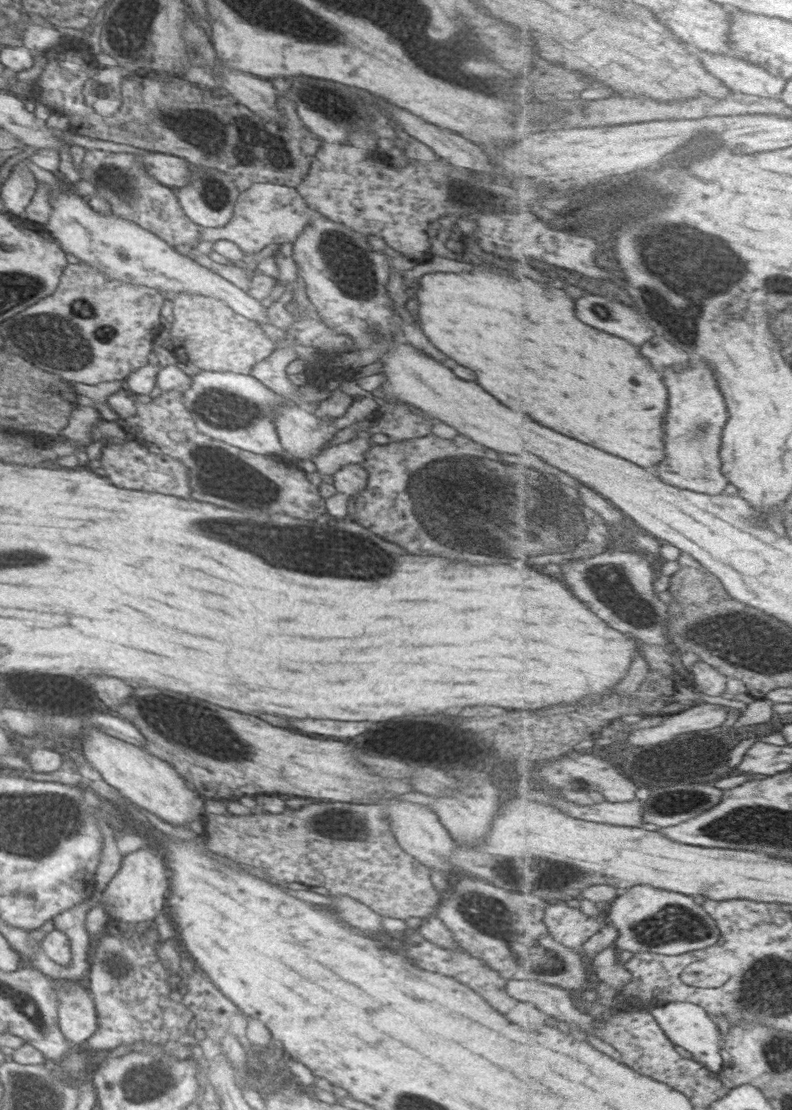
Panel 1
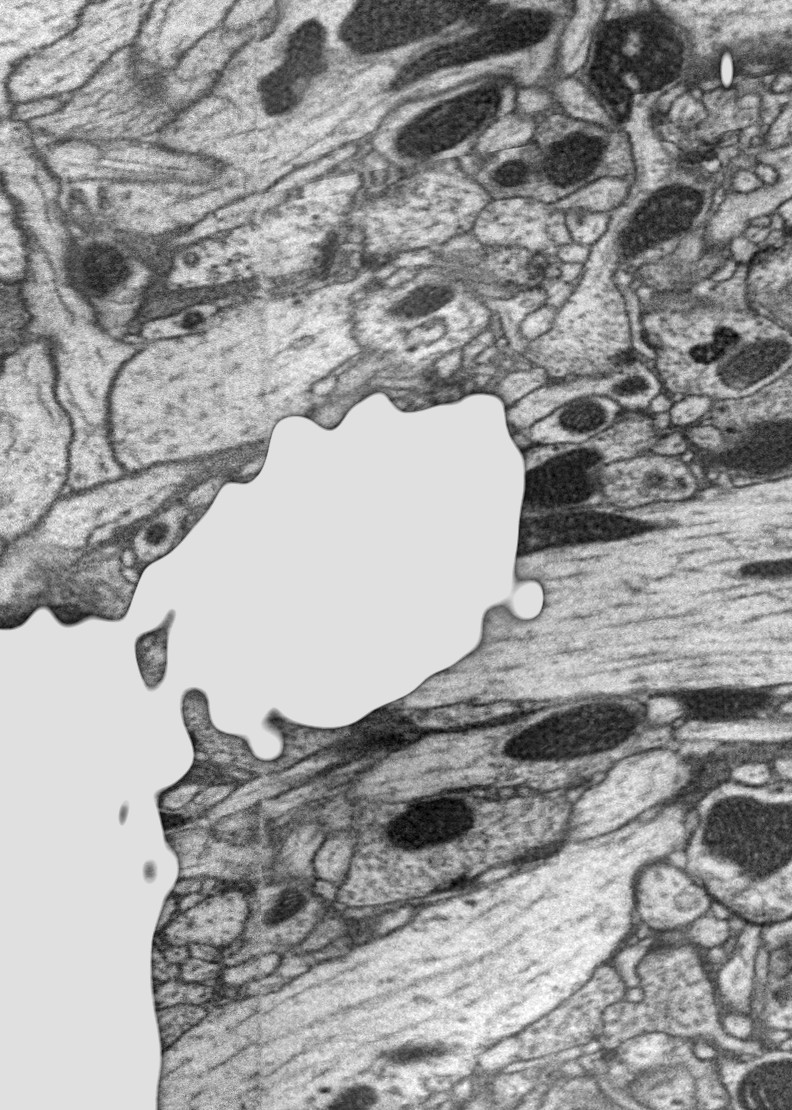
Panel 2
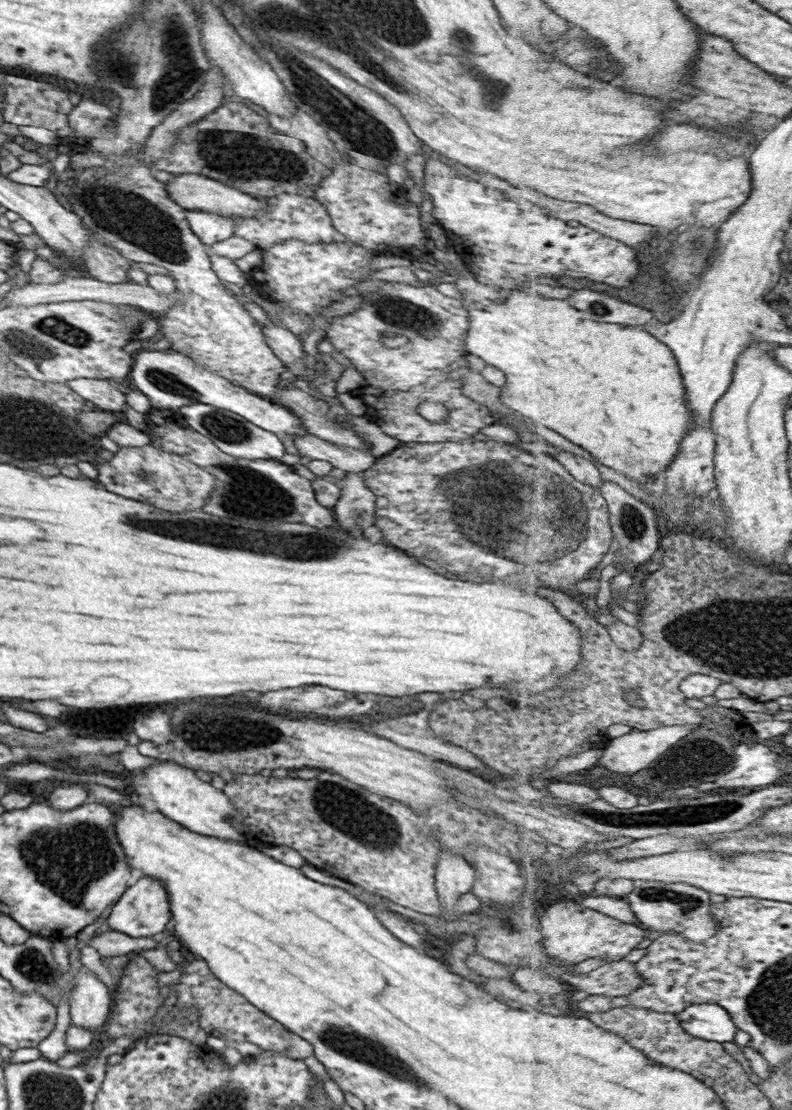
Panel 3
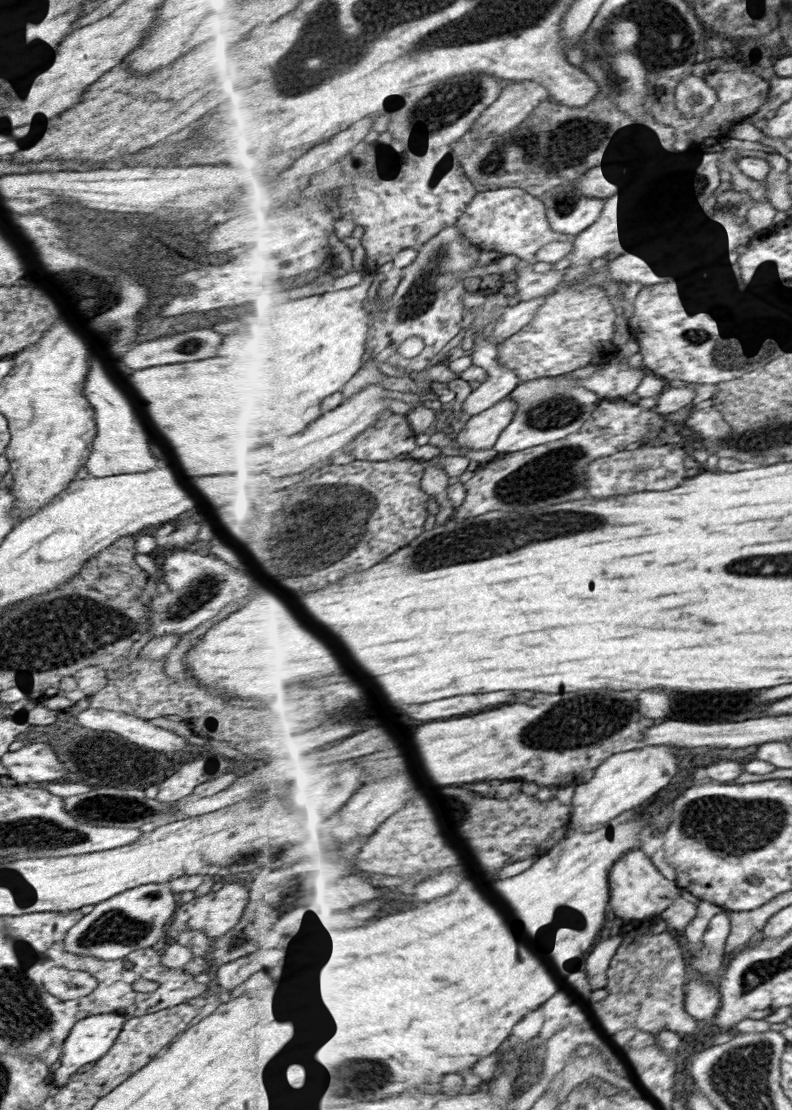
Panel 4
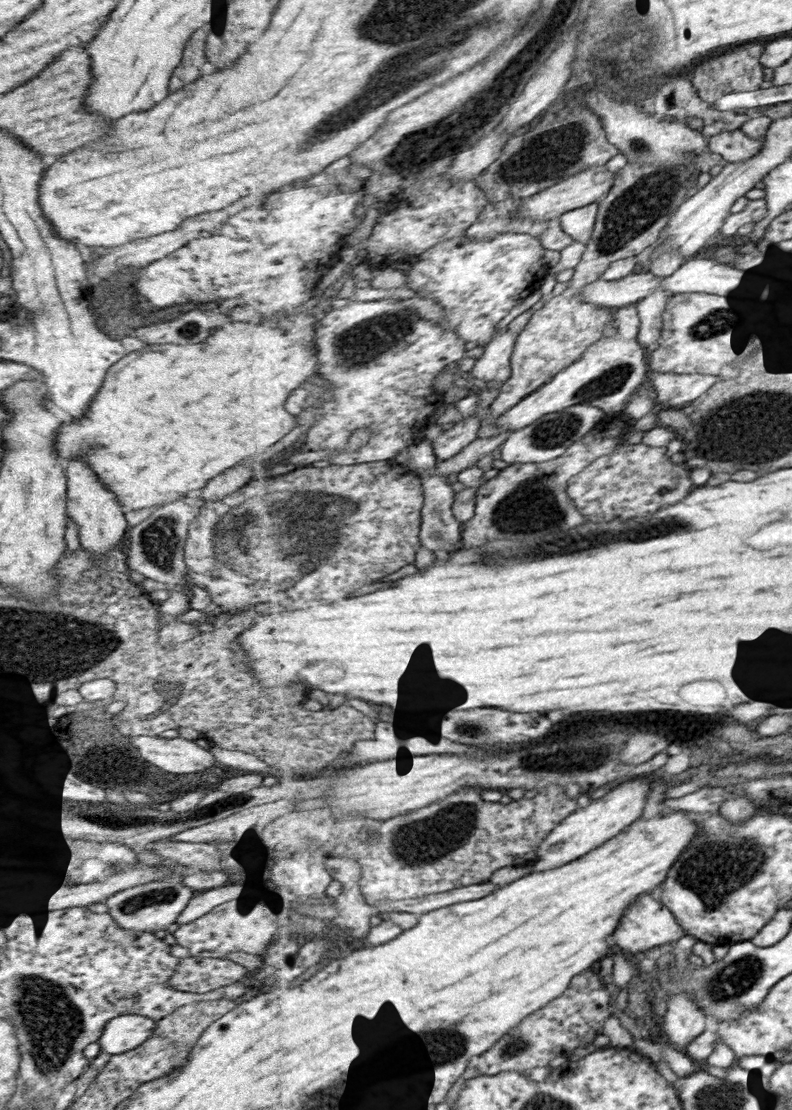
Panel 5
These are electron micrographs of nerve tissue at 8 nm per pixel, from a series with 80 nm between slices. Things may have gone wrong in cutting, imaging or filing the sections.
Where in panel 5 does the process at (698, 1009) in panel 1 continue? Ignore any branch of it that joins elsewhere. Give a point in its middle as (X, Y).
(121, 1034)

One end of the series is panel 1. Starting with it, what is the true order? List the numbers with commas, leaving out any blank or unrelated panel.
1, 4, 2, 3, 5

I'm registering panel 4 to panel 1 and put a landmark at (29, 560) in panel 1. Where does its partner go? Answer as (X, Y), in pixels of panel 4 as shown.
(754, 569)

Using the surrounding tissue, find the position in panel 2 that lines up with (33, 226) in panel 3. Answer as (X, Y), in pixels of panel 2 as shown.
(742, 235)

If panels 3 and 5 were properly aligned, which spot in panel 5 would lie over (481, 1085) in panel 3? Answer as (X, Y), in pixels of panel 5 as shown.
(324, 1062)

